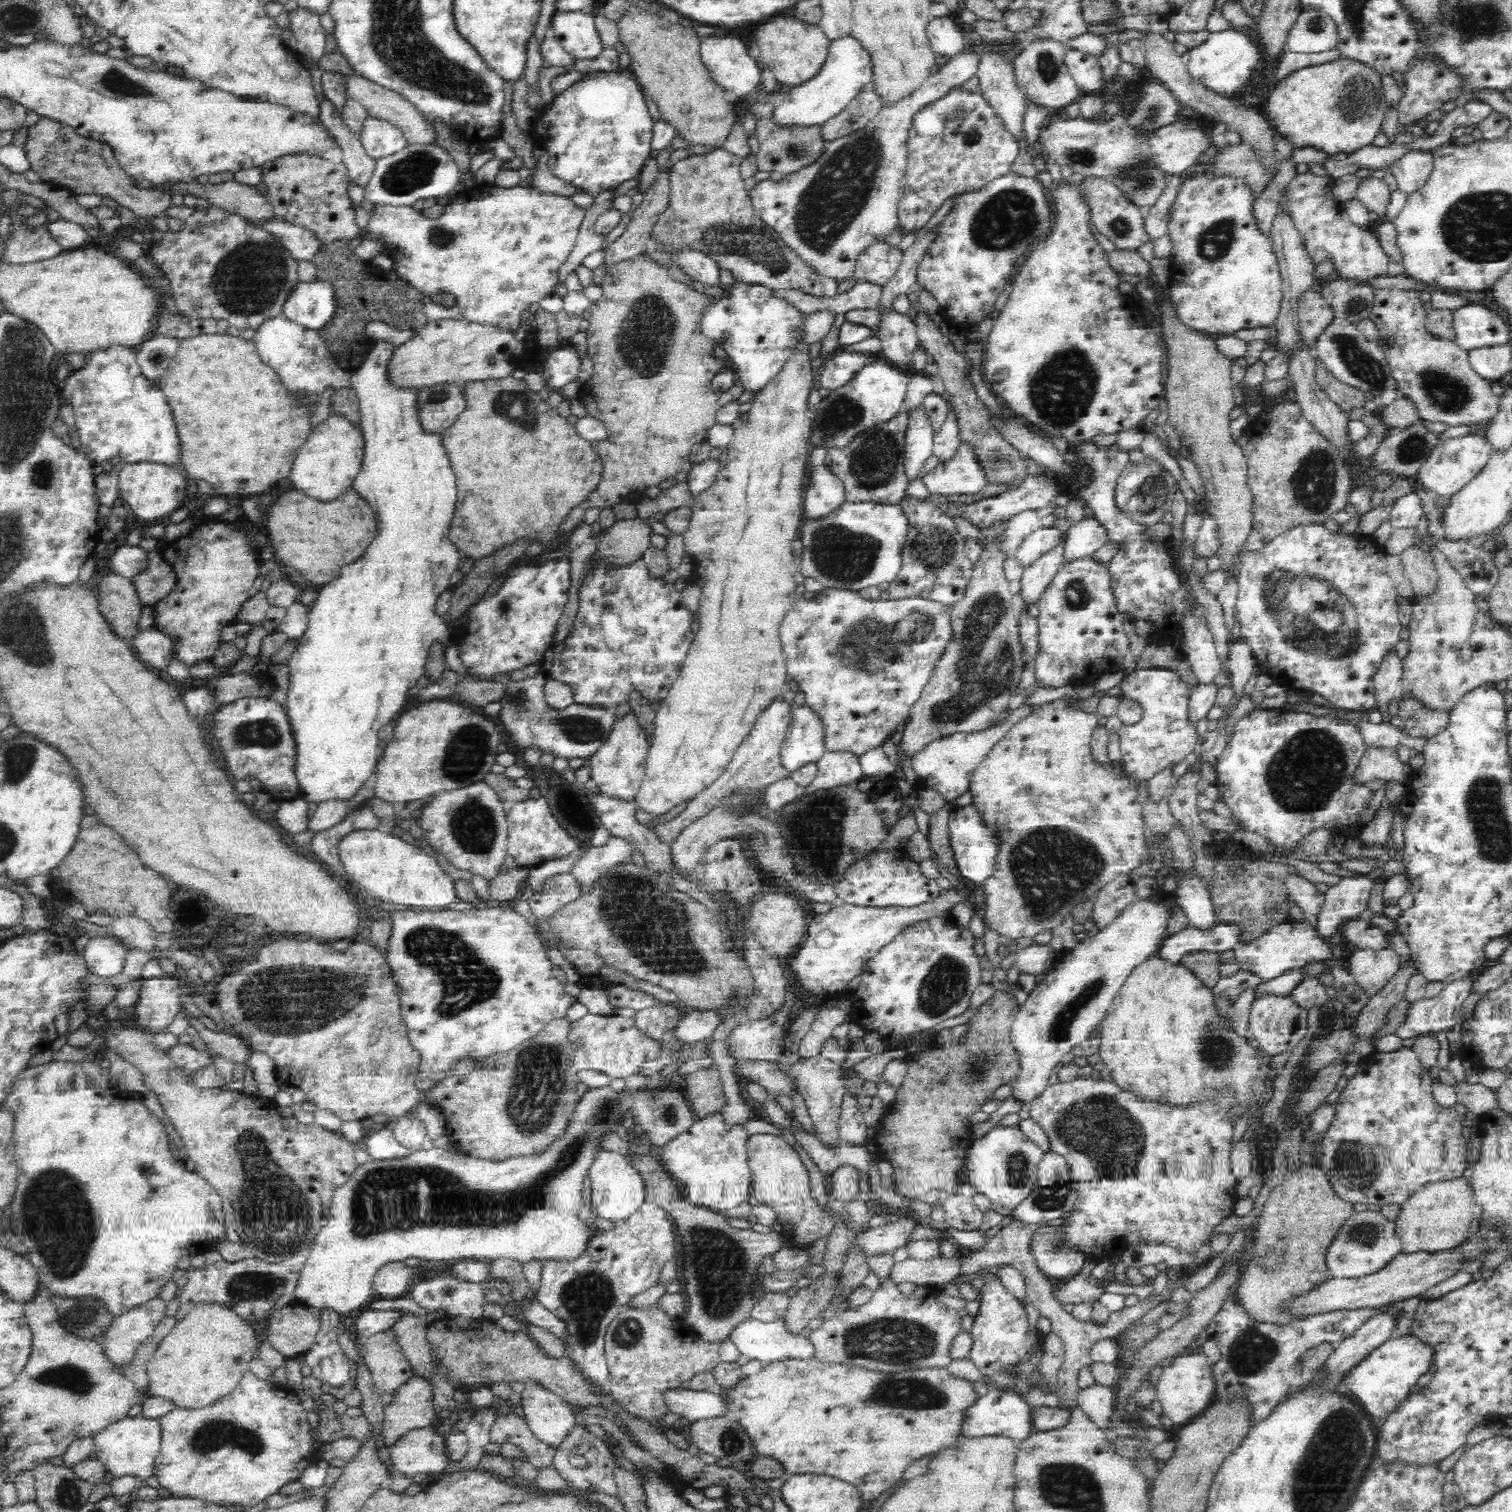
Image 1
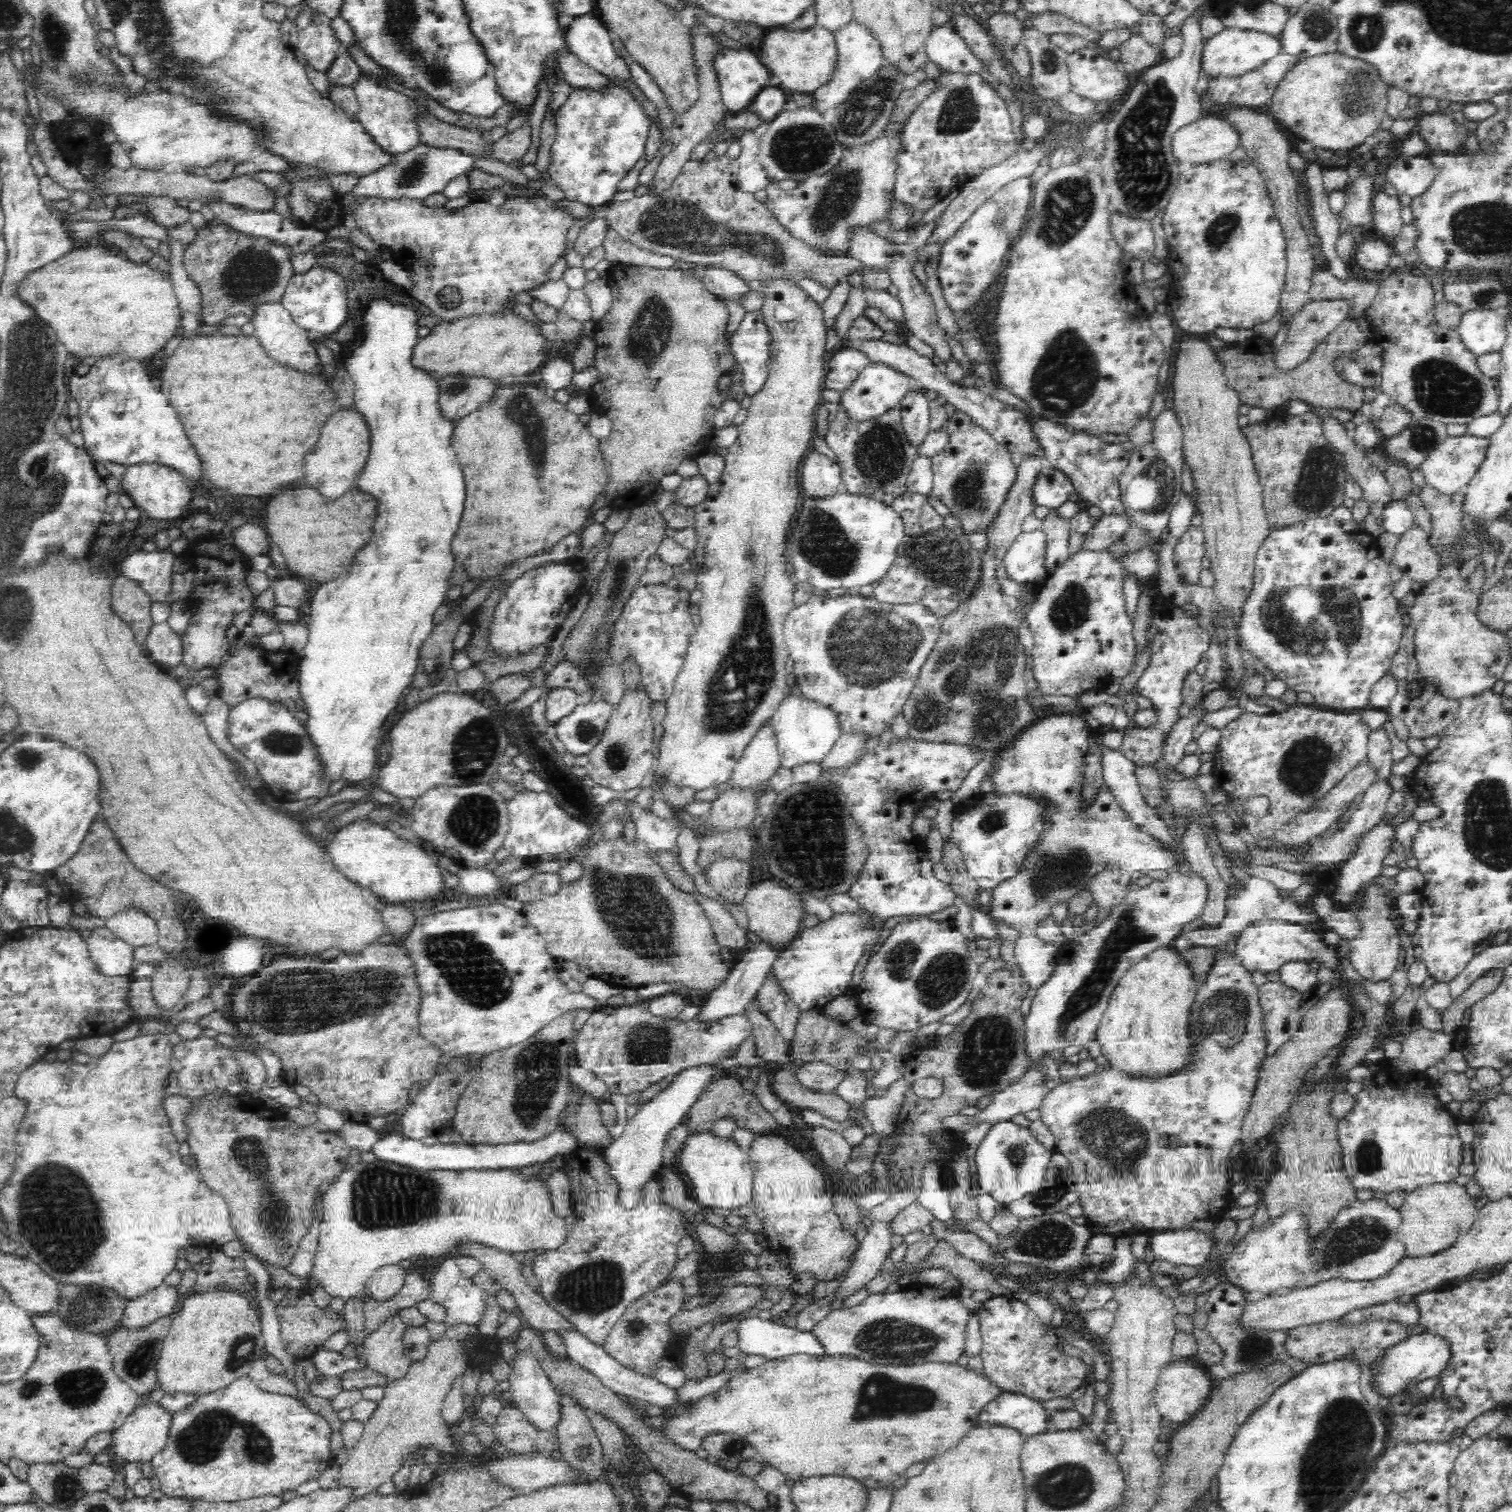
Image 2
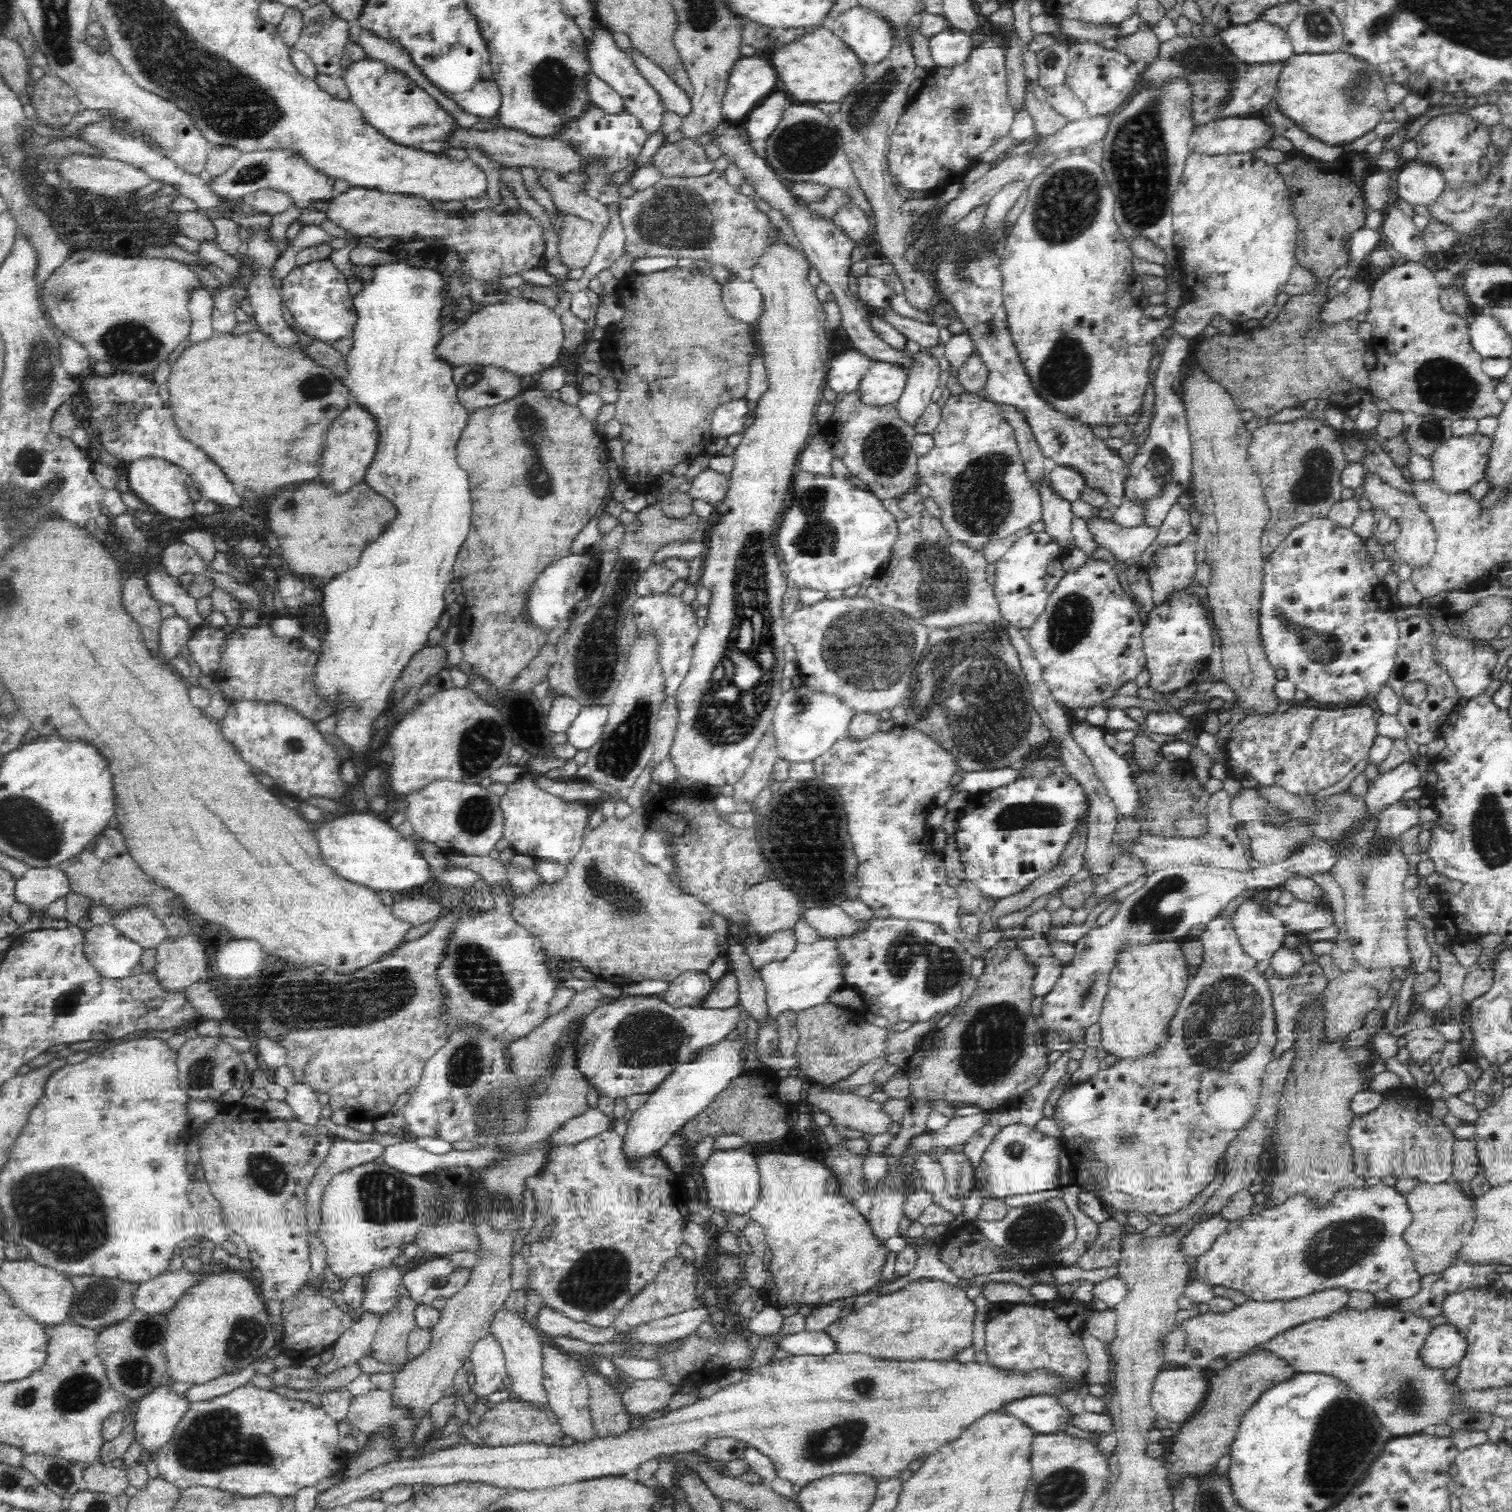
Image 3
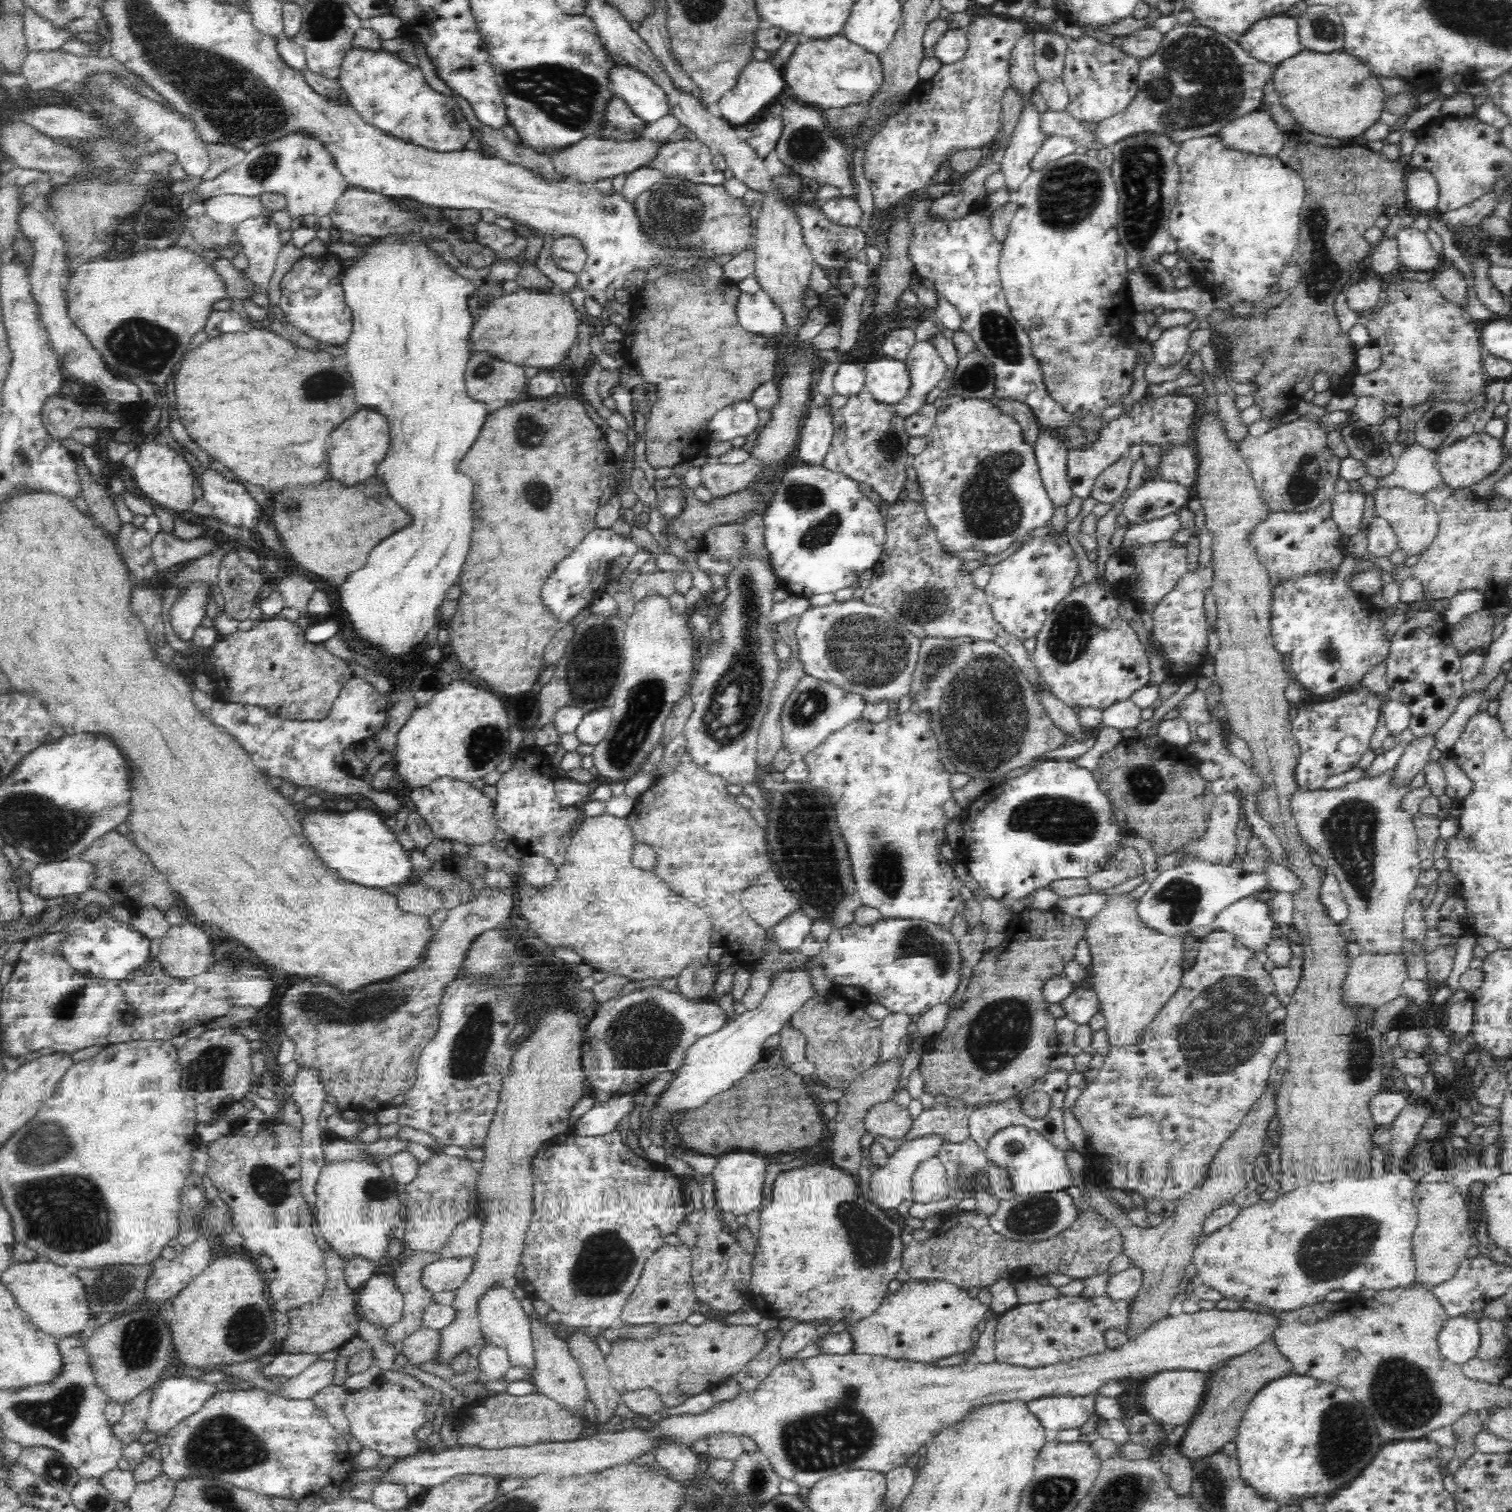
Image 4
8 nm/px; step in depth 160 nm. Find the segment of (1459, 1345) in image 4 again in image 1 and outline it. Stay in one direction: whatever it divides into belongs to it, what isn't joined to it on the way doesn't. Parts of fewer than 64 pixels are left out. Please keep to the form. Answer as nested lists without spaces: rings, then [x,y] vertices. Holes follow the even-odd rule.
[[[1412,1334],[1395,1335],[1370,1352],[1368,1358],[1364,1358],[1345,1376],[1341,1384],[1350,1389],[1347,1396],[1357,1400],[1366,1409],[1366,1413],[1372,1415],[1373,1420],[1384,1420],[1412,1394],[1411,1387],[1417,1384],[1421,1376],[1433,1370],[1434,1360],[1436,1351],[1430,1343]]]

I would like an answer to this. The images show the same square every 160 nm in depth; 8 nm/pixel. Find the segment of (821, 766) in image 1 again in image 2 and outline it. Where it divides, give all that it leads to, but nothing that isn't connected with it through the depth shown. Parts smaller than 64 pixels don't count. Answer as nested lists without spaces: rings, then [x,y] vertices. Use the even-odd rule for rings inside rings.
[[[844,731],[828,752],[828,756],[821,763],[822,768],[840,770],[842,767],[850,766],[858,762],[866,748],[866,733],[864,731]]]

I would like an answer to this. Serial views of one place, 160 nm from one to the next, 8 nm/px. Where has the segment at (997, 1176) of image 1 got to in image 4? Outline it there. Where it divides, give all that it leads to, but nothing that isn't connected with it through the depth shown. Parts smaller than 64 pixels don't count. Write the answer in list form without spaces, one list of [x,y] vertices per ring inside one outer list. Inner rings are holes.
[[[1007,1126],[989,1138],[985,1151],[990,1162],[1005,1168],[1014,1194],[1030,1193],[1040,1196],[1041,1193],[1064,1190],[1071,1186],[1065,1152],[1035,1130],[1025,1126]]]

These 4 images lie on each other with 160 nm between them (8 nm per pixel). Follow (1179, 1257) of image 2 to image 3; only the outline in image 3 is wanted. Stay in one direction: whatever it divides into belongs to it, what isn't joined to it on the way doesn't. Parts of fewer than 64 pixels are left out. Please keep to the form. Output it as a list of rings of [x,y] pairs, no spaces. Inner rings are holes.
[[[1218,1214],[1196,1224],[1192,1228],[1192,1232],[1184,1238],[1183,1251],[1194,1260],[1200,1254],[1210,1250],[1214,1240],[1228,1228],[1230,1223],[1230,1220],[1224,1219],[1222,1215]]]

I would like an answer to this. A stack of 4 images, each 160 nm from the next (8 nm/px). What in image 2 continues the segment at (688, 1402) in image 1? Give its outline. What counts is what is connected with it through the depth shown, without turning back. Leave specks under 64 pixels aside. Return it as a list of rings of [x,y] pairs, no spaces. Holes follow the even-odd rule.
[[[562,1332],[559,1336],[566,1346],[566,1358],[596,1375],[601,1380],[602,1385],[614,1392],[614,1394],[623,1397],[630,1396],[640,1401],[658,1405],[661,1408],[670,1408],[670,1406],[677,1404],[677,1391],[660,1384],[655,1378],[644,1375],[644,1373],[634,1372],[634,1370],[620,1364],[614,1357],[606,1353],[602,1345],[590,1342],[586,1335],[580,1332]]]

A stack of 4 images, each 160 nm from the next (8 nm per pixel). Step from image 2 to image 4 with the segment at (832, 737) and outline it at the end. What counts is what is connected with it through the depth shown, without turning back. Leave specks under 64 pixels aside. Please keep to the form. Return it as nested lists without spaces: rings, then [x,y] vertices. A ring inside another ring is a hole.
[[[807,674],[798,682],[796,690],[790,694],[784,704],[780,716],[782,742],[795,757],[802,756],[821,743],[826,735],[862,717],[867,703],[864,695],[856,692],[848,693],[832,682],[818,680]]]

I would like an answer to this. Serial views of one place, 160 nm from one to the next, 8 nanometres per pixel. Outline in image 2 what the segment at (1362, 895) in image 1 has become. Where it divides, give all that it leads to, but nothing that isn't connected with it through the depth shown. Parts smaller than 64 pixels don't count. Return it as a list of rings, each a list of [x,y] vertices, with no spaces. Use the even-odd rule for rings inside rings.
[[[1382,818],[1375,828],[1362,836],[1358,842],[1357,850],[1353,855],[1341,865],[1340,882],[1336,886],[1336,892],[1332,894],[1332,899],[1342,909],[1349,909],[1354,904],[1359,890],[1372,878],[1380,875],[1384,868],[1384,858],[1393,852],[1392,844],[1396,842],[1399,825],[1394,820]]]

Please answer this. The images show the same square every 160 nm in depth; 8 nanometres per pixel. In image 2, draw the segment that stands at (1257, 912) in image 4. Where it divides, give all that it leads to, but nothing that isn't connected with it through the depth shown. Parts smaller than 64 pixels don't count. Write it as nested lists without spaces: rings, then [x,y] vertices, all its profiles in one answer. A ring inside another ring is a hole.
[[[1264,918],[1258,922],[1250,923],[1244,930],[1240,931],[1236,939],[1235,955],[1242,961],[1242,965],[1251,972],[1259,970],[1265,975],[1276,972],[1282,964],[1292,959],[1300,959],[1308,963],[1310,960],[1316,960],[1329,967],[1335,974],[1339,967],[1335,947],[1324,943],[1324,939],[1315,928],[1306,928],[1305,926],[1296,926],[1283,921]]]

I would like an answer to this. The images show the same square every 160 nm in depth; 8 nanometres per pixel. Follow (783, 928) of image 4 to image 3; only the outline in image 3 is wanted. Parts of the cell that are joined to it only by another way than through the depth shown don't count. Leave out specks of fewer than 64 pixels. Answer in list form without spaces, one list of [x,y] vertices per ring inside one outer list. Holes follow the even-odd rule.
[[[793,928],[777,930],[764,937],[757,946],[754,944],[744,947],[756,969],[772,961],[782,961],[790,956],[796,948],[796,934]]]

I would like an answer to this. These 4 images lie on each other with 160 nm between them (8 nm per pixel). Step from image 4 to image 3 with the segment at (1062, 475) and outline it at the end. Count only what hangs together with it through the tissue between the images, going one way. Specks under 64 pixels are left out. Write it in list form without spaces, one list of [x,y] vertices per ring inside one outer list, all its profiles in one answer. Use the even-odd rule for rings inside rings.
[[[1046,467],[1046,475],[1039,482],[1039,495],[1042,505],[1042,521],[1044,531],[1052,536],[1065,551],[1075,548],[1071,533],[1071,519],[1073,518],[1072,502],[1062,498],[1054,491],[1050,481],[1050,468]]]

